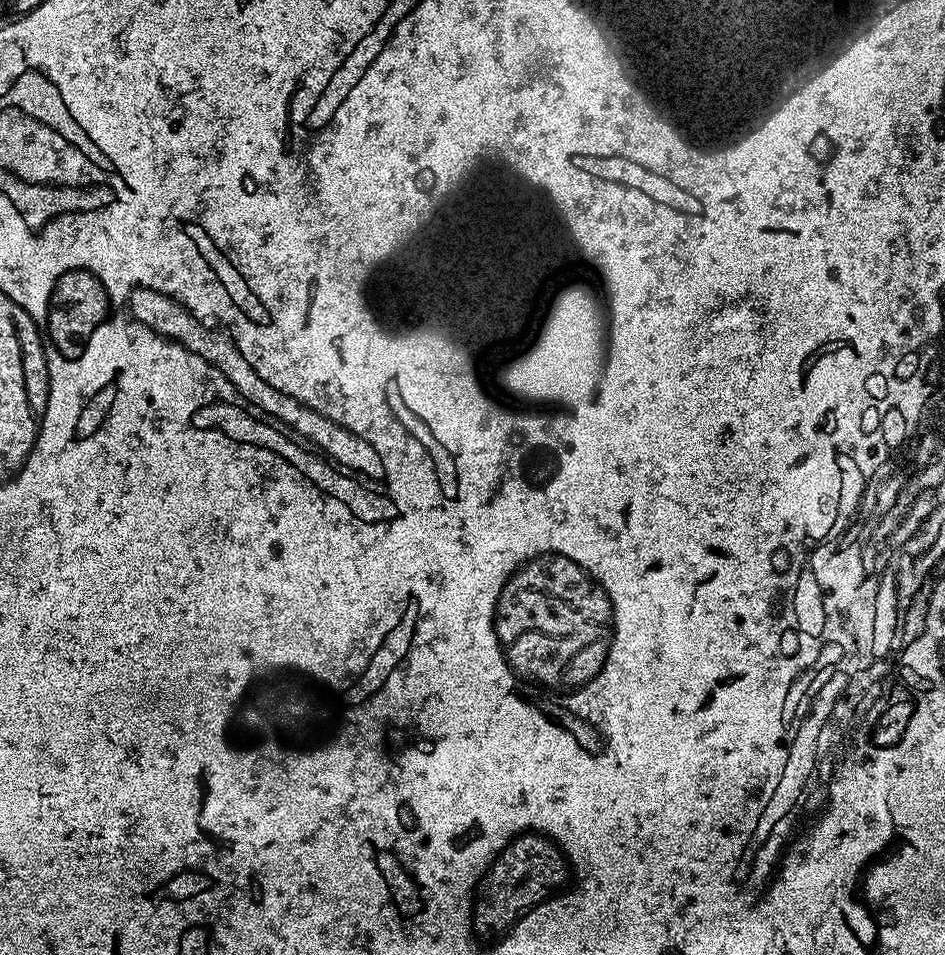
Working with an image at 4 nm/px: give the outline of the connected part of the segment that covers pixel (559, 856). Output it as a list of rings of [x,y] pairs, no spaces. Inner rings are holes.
[[[539,834],[516,837],[492,861],[488,875],[480,882],[472,910],[475,935],[480,938],[496,938],[507,933],[525,912],[529,912],[549,896],[559,893],[569,880],[570,865],[553,840]]]

